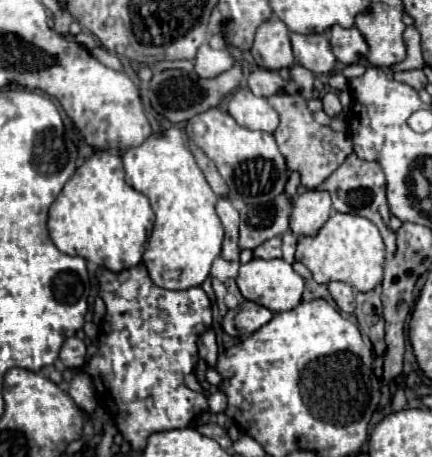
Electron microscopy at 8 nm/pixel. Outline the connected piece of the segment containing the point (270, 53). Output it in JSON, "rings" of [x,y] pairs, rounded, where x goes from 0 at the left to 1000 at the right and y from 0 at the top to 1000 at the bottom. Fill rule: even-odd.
{"rings":[[[630,39],[597,61],[583,114],[606,127],[606,144],[620,153],[676,149],[685,140],[676,123],[667,61],[644,39]]]}

